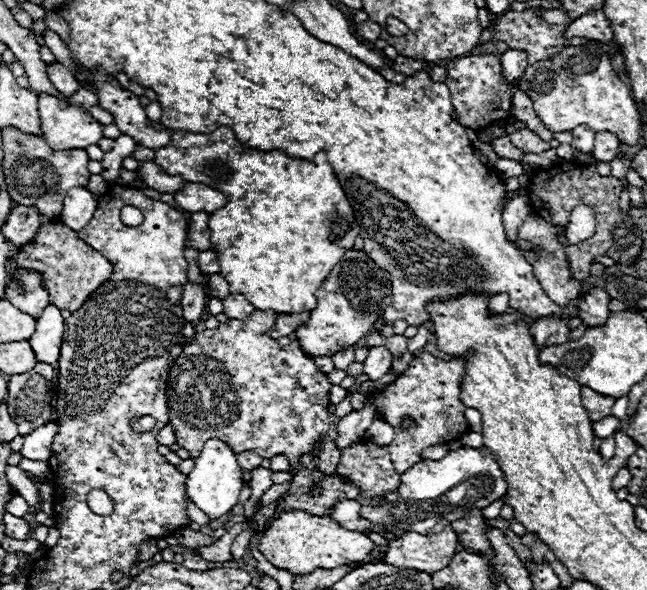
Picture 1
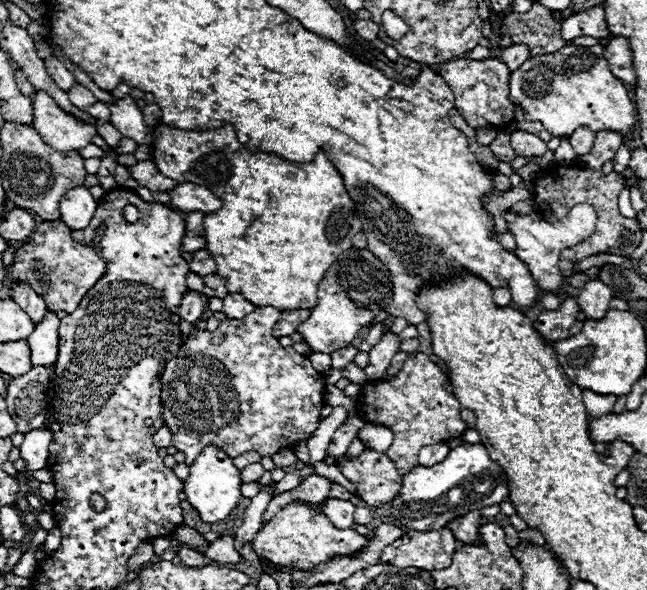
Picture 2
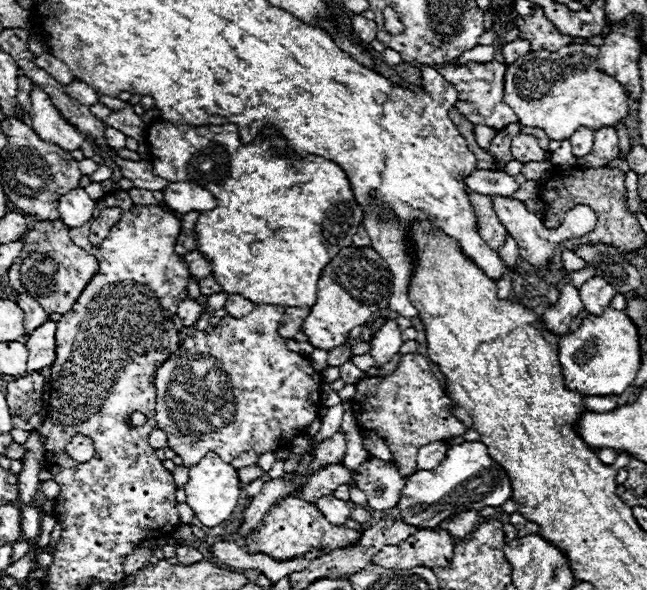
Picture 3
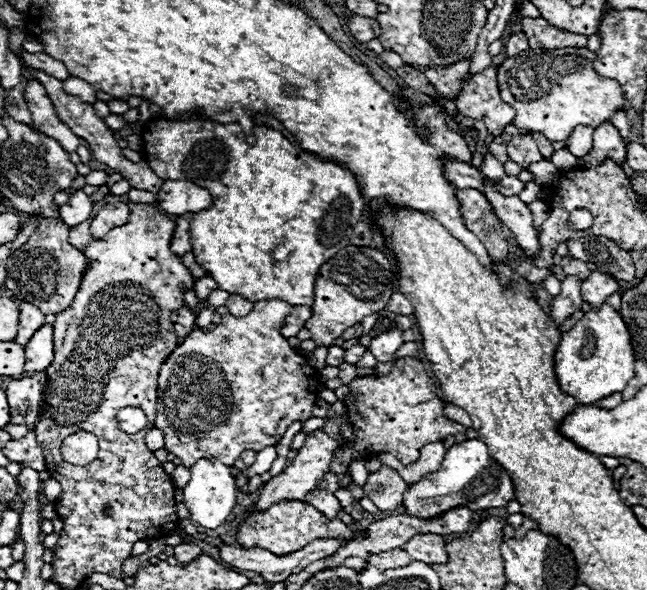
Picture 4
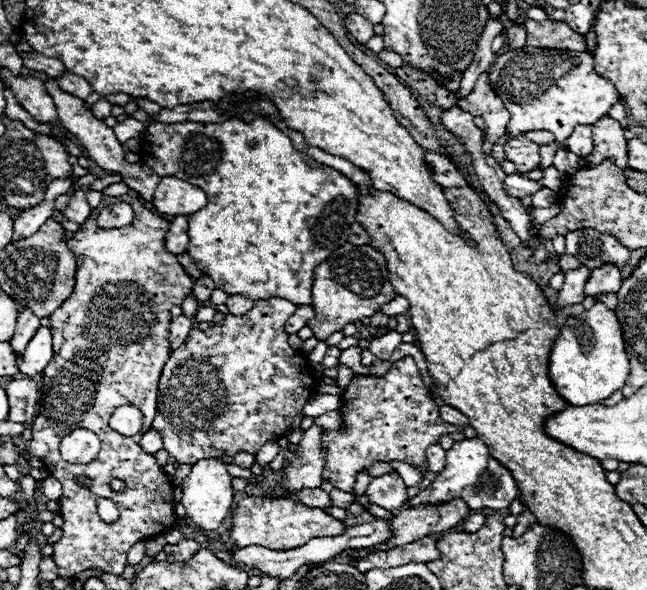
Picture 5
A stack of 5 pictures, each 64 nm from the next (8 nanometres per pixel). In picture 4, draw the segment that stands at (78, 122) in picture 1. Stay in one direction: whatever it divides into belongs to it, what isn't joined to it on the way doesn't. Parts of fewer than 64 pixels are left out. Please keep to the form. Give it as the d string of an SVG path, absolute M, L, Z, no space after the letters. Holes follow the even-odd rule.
M30 80L26 86L26 94L24 94L28 108L32 112L32 124L34 128L48 136L48 138L56 138L56 142L60 142L60 146L64 146L64 150L68 152L76 152L80 144L84 144L84 140L80 136L76 136L56 114L52 100L48 98L44 86L40 86L40 82Z

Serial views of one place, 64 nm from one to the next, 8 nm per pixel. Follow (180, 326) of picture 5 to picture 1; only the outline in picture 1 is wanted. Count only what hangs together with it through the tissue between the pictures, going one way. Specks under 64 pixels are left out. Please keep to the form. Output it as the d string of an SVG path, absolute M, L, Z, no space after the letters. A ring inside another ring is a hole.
M186 282L184 284L182 310L184 310L184 318L188 318L188 322L200 320L204 308L206 308L206 302L208 302L208 296L204 292L204 286L200 286L196 282Z

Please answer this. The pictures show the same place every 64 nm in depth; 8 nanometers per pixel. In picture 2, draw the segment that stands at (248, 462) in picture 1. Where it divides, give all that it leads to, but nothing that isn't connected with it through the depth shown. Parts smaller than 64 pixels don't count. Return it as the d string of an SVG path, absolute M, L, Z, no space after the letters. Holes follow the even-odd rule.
M244 452L244 454L236 456L234 462L236 462L236 466L240 466L240 470L242 470L242 468L246 468L246 466L250 466L250 464L260 462L260 454L256 454L256 452Z

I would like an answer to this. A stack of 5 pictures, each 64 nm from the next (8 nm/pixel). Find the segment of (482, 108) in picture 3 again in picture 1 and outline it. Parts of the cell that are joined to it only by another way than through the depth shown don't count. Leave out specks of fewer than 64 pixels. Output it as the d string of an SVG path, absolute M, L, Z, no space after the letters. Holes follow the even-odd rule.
M478 54L478 56L466 56L464 60L452 60L448 66L446 86L452 92L452 106L454 114L458 116L458 122L466 128L480 130L496 120L508 120L510 118L510 106L512 106L512 86L508 86L502 78L502 64L498 56L494 54Z

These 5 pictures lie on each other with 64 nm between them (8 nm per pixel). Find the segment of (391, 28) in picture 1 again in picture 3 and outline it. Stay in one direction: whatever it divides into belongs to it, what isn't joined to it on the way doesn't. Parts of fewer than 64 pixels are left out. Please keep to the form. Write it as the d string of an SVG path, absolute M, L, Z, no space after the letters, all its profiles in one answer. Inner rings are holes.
M389 6L383 10L385 30L392 35L398 35L404 31L404 26L396 13Z

